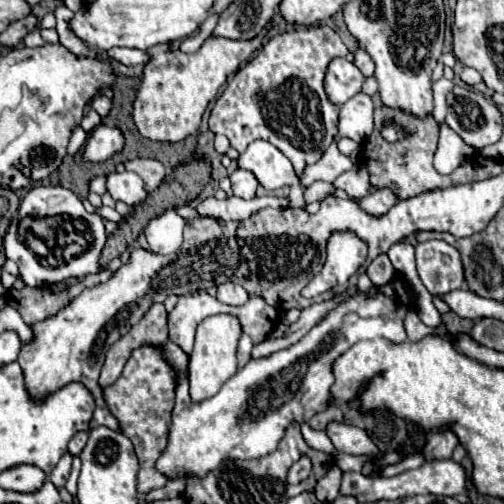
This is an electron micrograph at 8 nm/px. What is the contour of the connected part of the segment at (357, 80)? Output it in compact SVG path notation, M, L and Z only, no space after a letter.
M333 59L325 75L327 97L331 99L331 103L343 105L347 99L361 91L363 81L363 73L353 63L349 63L347 59Z

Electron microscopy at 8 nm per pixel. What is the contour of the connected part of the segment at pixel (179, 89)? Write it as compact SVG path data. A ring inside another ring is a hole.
M273 19L263 27L263 31L249 41L231 41L225 37L207 37L199 51L183 53L179 49L169 49L167 45L157 45L149 49L151 61L145 65L141 89L133 103L133 119L139 133L151 141L183 141L187 135L197 133L201 117L219 93L219 87L229 75L235 75L243 61L249 61L255 51L263 47L263 39L273 27Z

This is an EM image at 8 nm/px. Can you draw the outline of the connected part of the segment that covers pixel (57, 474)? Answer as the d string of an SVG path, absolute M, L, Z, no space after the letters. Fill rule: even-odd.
M65 453L65 455L61 457L61 461L57 463L57 467L53 469L53 473L49 475L49 479L53 481L53 485L55 485L57 489L61 489L61 487L65 485L67 477L69 477L69 471L71 471L71 455Z

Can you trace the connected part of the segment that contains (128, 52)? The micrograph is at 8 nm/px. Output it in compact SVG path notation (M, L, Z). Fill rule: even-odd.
M115 47L115 49L109 49L107 55L123 65L145 65L147 63L147 51L143 51L143 49Z

